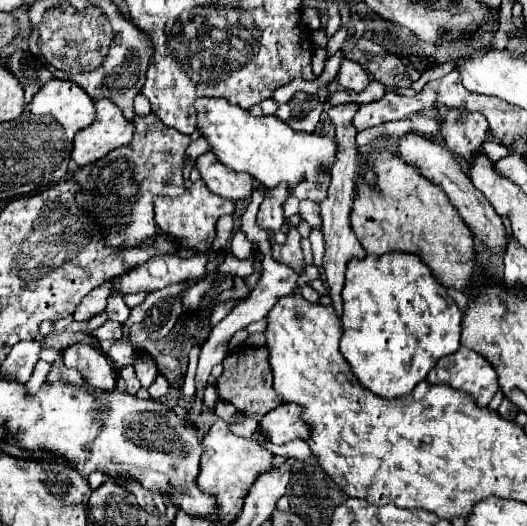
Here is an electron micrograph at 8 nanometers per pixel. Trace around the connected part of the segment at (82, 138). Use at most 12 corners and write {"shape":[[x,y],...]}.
{"shape":[[95,101],[95,123],[79,131],[79,167],[129,145],[135,125],[111,101]]}

